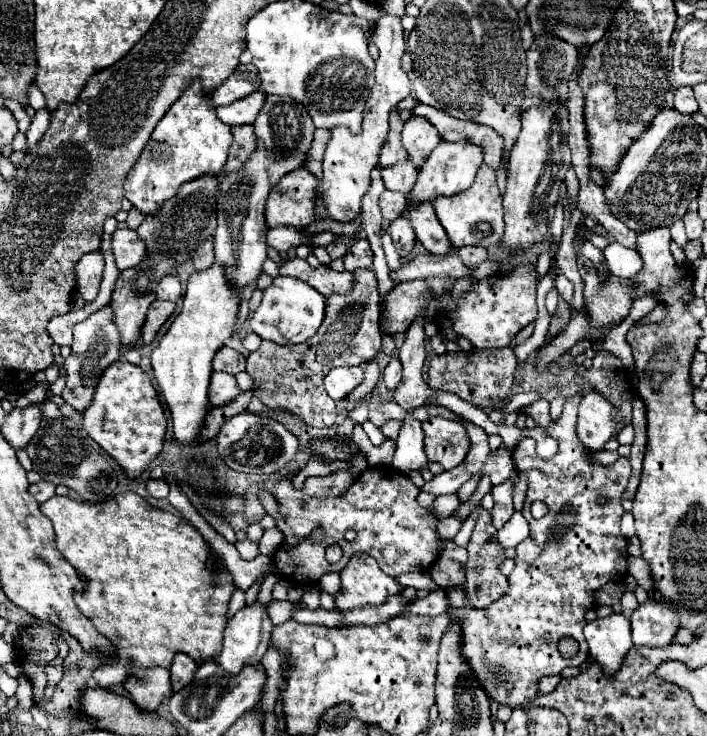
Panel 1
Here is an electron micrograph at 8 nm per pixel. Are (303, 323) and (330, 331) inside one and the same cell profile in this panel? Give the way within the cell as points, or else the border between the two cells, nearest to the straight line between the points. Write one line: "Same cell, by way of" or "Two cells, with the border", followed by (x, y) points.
Two cells, with the border (263, 340), (283, 346), (295, 345), (311, 339), (316, 335), (324, 322), (327, 298)

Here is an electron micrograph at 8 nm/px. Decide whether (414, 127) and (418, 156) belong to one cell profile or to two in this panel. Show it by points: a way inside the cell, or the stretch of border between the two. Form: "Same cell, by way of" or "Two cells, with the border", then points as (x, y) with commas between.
Same cell, by way of (411, 146)

